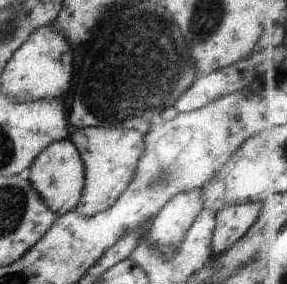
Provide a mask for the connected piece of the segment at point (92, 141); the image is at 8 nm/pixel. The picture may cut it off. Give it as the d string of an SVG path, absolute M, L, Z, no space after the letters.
M88 127L72 128L69 139L85 166L84 186L75 210L87 217L107 211L125 191L135 173L144 148L143 135L132 129Z

